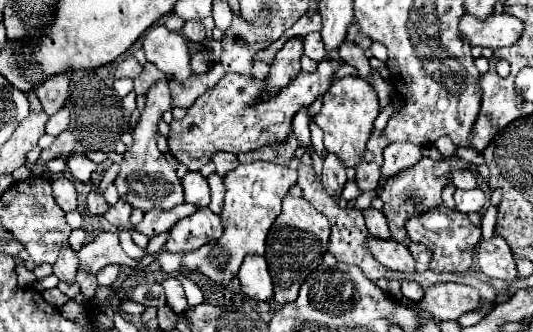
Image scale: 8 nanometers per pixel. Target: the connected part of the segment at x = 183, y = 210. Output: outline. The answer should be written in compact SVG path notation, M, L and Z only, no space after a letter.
M183 203L171 211L159 211L159 209L153 209L149 213L145 213L143 221L139 225L135 225L133 229L147 235L147 237L155 237L163 231L169 231L179 219L187 217L187 215L193 215L195 211L199 211L199 207L195 205L189 205L189 203Z

